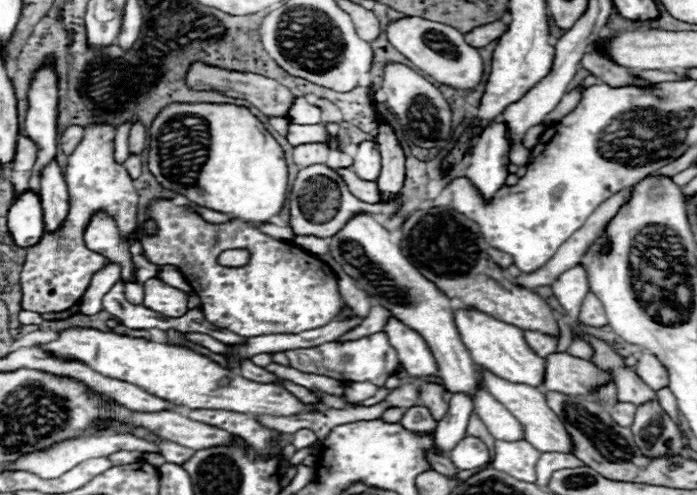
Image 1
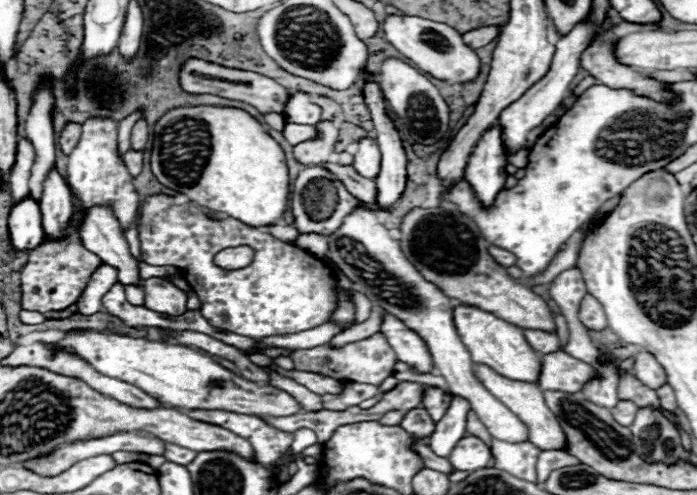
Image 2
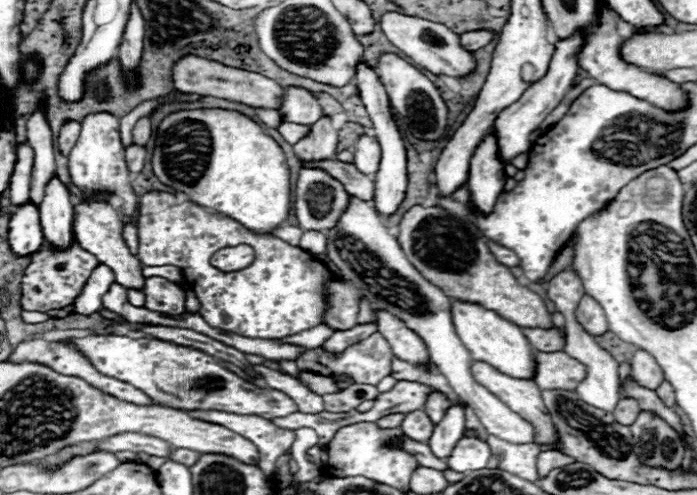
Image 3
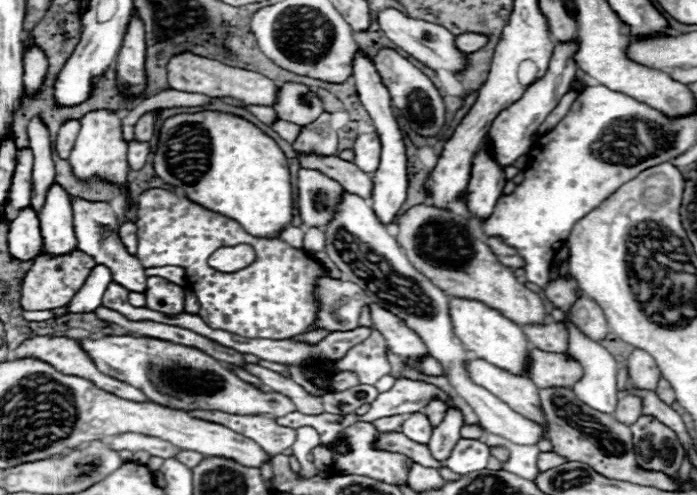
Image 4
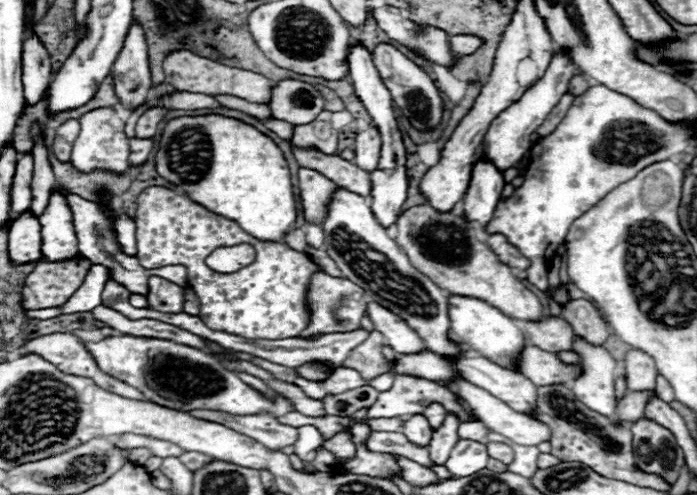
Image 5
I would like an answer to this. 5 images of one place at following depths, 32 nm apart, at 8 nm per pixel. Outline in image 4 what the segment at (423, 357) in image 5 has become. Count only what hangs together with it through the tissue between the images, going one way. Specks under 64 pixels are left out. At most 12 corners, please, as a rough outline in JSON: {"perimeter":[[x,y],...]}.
{"perimeter":[[432,356],[414,362],[412,366],[428,376],[442,376],[440,362]]}

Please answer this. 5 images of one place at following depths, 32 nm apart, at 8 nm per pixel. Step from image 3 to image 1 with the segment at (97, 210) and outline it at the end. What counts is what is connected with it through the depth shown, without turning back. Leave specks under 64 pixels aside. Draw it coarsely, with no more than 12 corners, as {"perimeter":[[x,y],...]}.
{"perimeter":[[98,214],[84,242],[120,264],[124,282],[134,282],[128,244],[110,216]]}

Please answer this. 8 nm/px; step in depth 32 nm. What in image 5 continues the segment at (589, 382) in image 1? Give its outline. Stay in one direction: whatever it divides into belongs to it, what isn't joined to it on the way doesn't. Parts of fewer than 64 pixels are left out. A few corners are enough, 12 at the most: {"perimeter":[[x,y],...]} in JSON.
{"perimeter":[[526,346],[520,374],[536,386],[572,384],[578,366]]}

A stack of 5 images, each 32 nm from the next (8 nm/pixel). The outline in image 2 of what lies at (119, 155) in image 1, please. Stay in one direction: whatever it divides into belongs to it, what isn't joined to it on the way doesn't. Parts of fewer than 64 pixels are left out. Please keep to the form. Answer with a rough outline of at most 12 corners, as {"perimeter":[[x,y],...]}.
{"perimeter":[[140,114],[128,116],[118,124],[118,154],[130,150],[130,130]]}

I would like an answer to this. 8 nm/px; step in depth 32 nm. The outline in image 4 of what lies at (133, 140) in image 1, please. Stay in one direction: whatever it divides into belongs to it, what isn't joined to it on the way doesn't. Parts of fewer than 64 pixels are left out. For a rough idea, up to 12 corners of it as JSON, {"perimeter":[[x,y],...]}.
{"perimeter":[[156,112],[142,116],[134,140],[148,142],[154,134]]}

